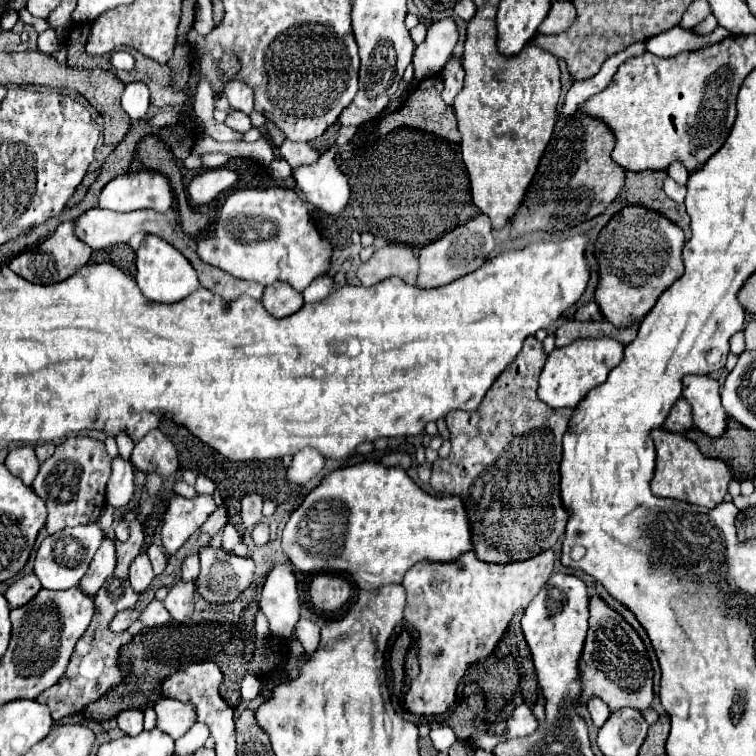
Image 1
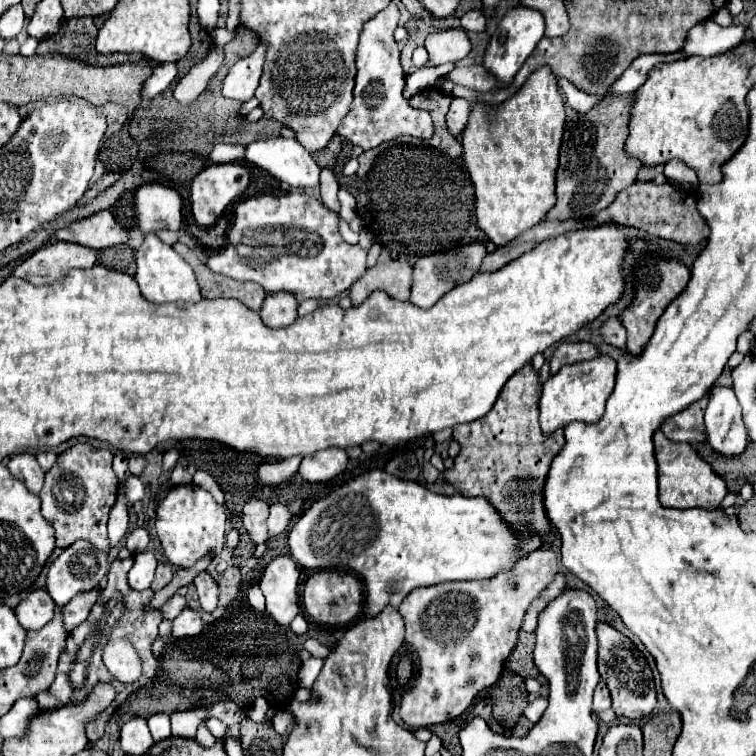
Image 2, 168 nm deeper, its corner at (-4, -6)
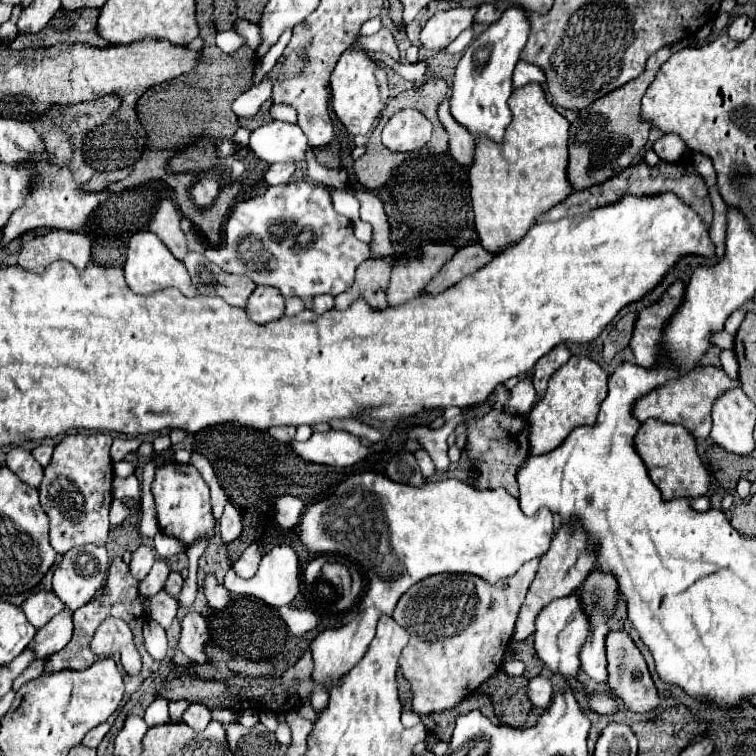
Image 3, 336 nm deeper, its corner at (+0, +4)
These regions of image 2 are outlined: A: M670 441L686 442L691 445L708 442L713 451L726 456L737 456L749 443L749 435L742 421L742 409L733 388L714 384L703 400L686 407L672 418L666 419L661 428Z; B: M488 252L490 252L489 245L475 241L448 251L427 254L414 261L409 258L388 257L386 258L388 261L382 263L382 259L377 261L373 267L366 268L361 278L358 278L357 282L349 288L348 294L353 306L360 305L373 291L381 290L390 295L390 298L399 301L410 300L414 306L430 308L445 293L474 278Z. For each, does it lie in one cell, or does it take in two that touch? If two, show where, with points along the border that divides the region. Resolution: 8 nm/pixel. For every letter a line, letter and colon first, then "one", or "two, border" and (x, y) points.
A: two, border (707, 396), (706, 404), (702, 410), (707, 441)
B: two, border (412, 261), (412, 283), (409, 299)

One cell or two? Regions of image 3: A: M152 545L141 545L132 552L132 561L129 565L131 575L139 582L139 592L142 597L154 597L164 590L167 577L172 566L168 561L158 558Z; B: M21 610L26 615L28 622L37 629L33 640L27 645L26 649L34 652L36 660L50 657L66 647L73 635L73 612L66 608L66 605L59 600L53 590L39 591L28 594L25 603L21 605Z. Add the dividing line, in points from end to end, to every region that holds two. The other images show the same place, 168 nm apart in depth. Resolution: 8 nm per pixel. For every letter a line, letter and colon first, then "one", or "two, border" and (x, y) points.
A: two, border (157, 557), (147, 574), (139, 582)
B: two, border (65, 608), (60, 610), (44, 626), (37, 630)

